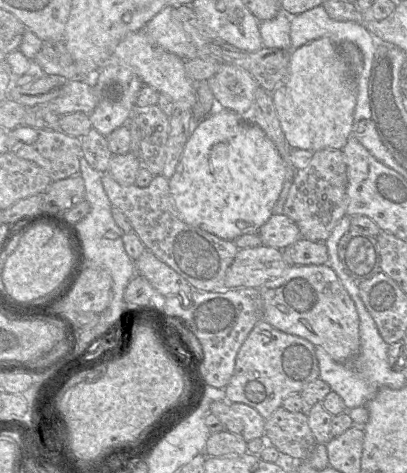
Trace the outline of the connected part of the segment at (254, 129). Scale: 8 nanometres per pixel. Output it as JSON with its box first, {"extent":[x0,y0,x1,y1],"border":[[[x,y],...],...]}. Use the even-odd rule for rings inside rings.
{"extent":[169,108,286,241],"border":[[[217,108],[203,120],[199,121],[193,128],[183,150],[183,154],[177,164],[175,173],[169,179],[169,189],[174,201],[174,206],[179,213],[180,218],[185,223],[198,227],[221,239],[234,241],[239,236],[257,233],[273,215],[273,208],[281,193],[286,174],[286,164],[279,154],[275,144],[267,137],[265,132],[258,125],[254,124],[248,116],[241,116],[231,110]]]}

